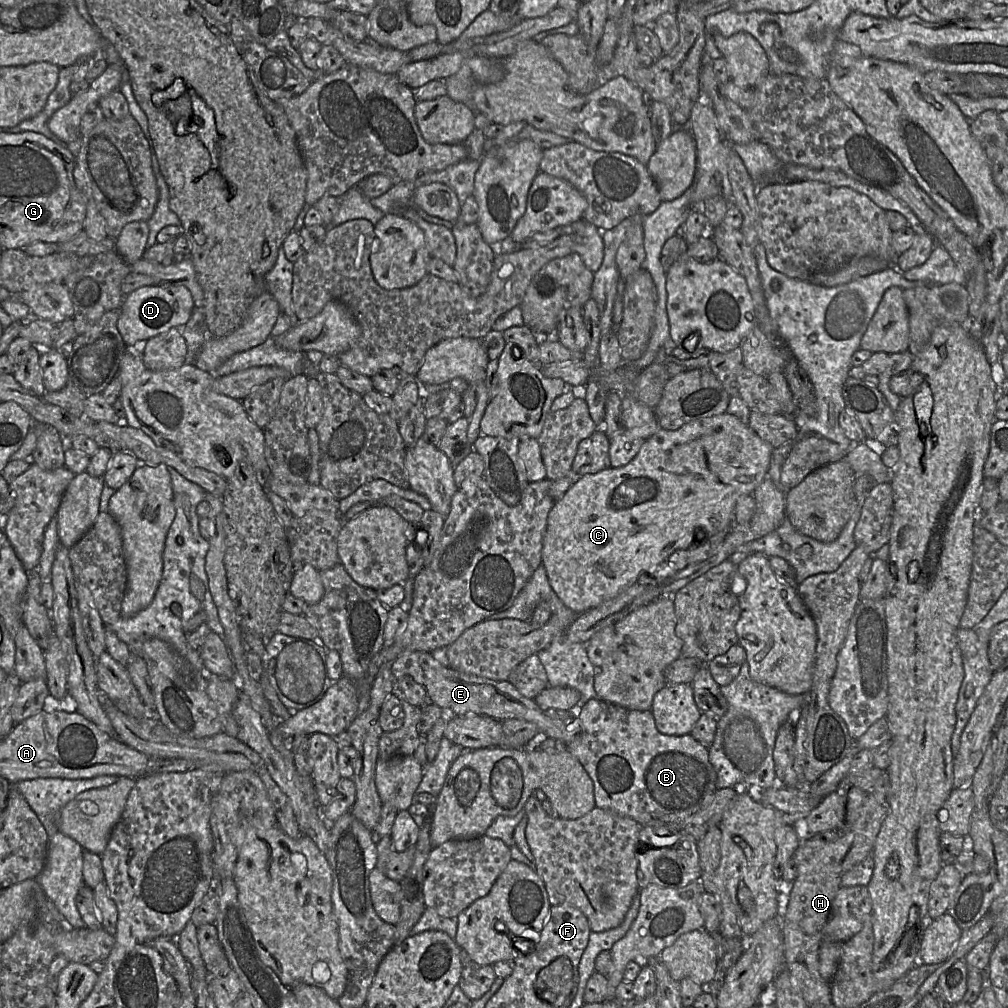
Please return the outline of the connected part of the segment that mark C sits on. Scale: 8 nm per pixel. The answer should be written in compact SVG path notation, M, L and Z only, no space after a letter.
M724 412L717 416L686 423L677 430L659 428L649 439L645 440L637 455L628 464L578 477L564 496L554 503L547 519L542 548L542 564L553 591L566 607L580 615L616 597L621 591L637 582L642 572L666 562L676 550L687 550L694 545L701 544L707 537L730 530L734 525L736 501L742 495L752 495L754 489L767 477L772 452L773 447L761 439L747 423Z

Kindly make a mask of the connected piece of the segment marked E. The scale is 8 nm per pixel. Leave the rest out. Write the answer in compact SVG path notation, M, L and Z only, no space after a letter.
M411 651L396 658L391 664L395 679L410 676L424 687L428 702L439 706L450 716L480 715L504 721L523 719L534 723L541 736L557 739L564 745L572 740L575 733L569 733L567 727L577 719L577 709L542 710L534 700L520 694L509 681L494 681L472 674L458 672L451 667L444 667L430 653Z

